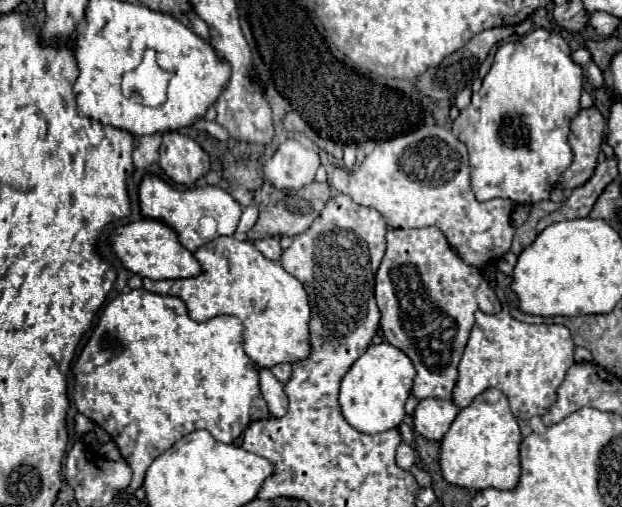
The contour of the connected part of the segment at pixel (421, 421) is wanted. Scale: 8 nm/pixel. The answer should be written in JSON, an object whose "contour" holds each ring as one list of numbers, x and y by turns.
{"contour":[[437,398,419,400,413,412,413,428,421,436,439,442,439,438,443,438,447,426,451,426,451,418,455,418,457,412,459,408,451,400]]}

